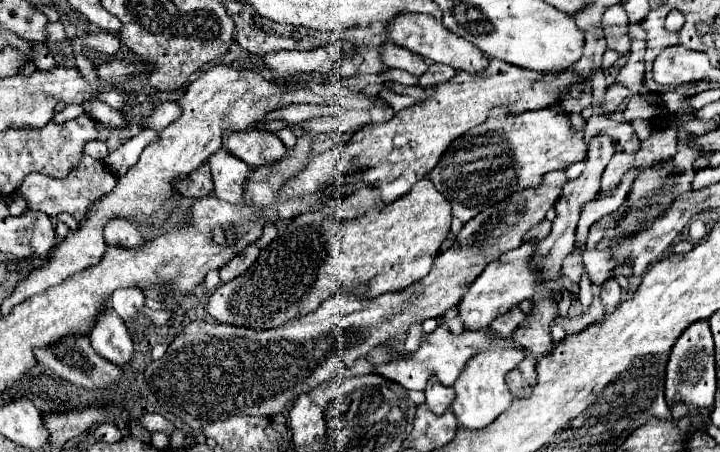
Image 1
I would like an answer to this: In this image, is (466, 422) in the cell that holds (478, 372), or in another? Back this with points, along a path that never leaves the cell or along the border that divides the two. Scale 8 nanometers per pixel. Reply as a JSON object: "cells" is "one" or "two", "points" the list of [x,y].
{"cells":"one","points":[[472,407]]}

